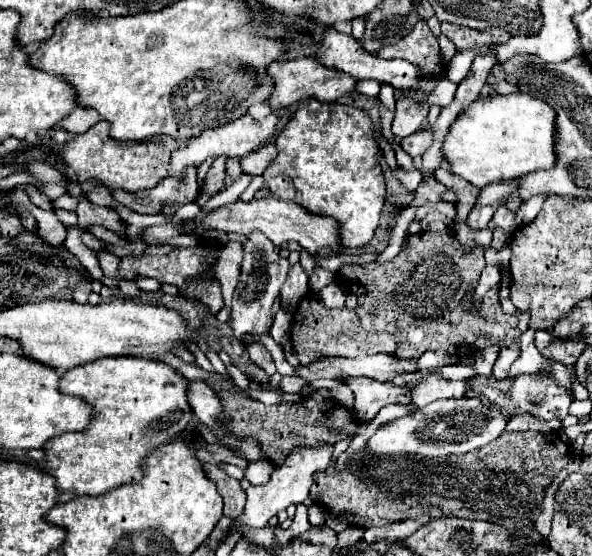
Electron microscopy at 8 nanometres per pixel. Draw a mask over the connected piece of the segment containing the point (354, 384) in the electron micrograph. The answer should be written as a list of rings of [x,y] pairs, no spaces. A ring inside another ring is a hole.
[[[369,377],[344,379],[355,395],[355,409],[361,421],[371,421],[379,409],[387,403],[411,403],[411,391],[407,387],[397,387],[393,383],[379,383]]]

